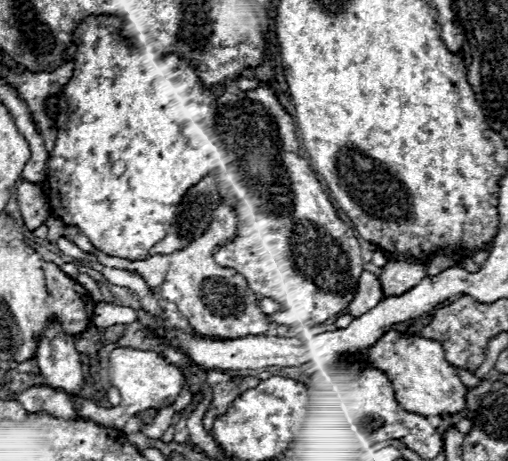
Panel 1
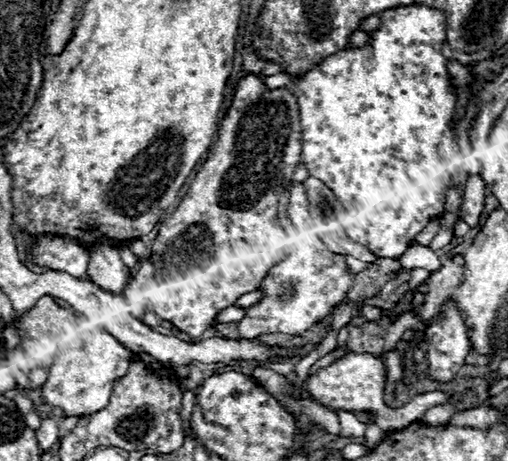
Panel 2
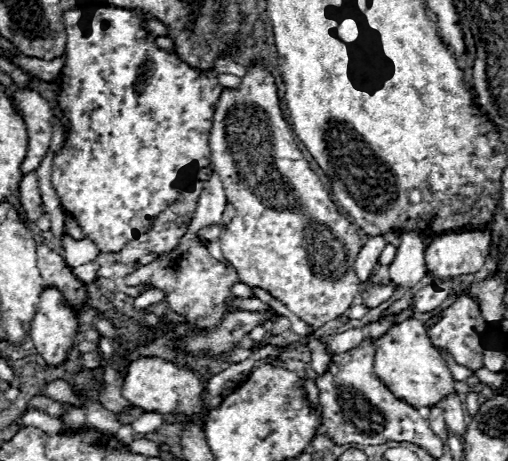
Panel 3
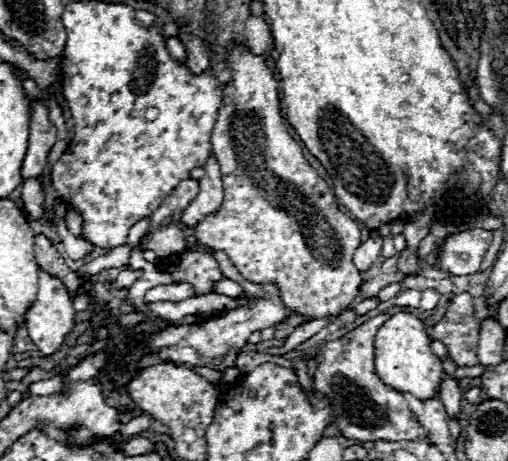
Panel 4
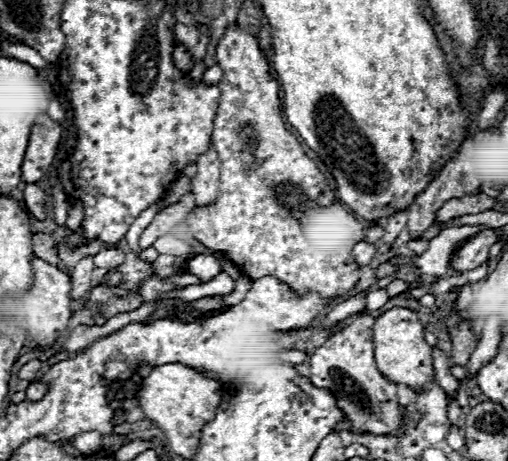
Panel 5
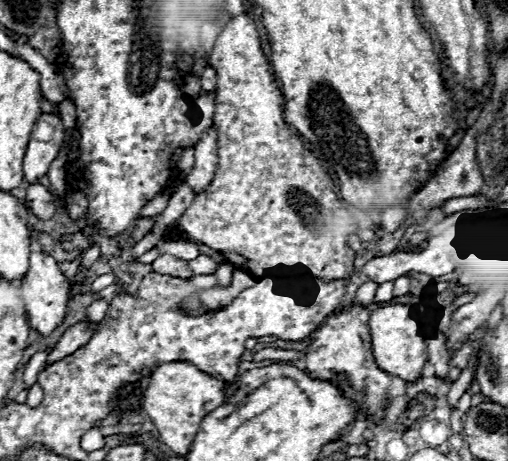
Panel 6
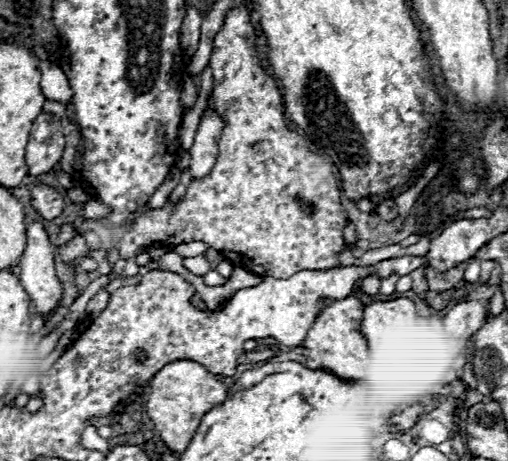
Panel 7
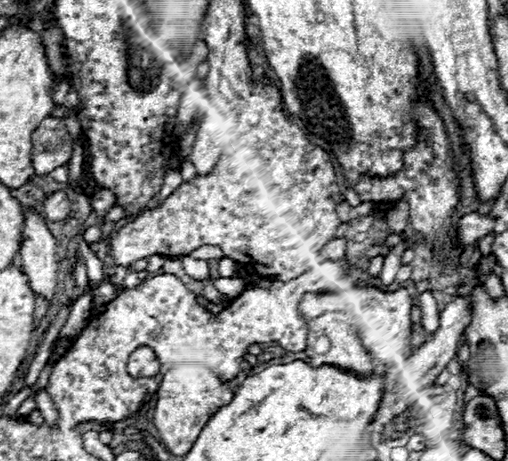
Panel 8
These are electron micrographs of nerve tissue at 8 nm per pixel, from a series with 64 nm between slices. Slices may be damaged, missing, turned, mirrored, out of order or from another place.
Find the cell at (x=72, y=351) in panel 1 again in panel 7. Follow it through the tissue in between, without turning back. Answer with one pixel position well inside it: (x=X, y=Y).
(x=38, y=274)

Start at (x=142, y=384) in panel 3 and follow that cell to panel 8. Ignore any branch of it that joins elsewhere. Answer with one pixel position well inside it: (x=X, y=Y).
(x=188, y=396)

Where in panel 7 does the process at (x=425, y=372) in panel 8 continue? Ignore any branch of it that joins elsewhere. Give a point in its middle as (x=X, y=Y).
(x=465, y=320)

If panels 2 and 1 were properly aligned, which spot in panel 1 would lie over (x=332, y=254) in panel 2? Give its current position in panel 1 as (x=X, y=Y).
(x=172, y=256)

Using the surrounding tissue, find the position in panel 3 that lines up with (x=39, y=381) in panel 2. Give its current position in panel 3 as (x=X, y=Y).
(x=463, y=379)

